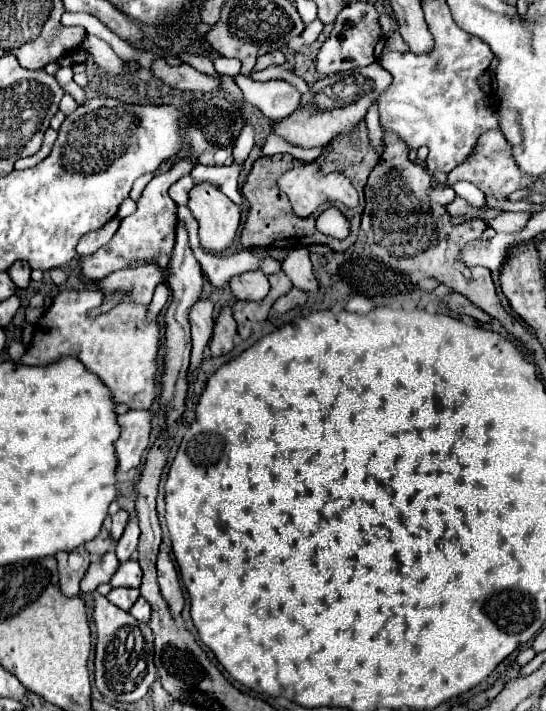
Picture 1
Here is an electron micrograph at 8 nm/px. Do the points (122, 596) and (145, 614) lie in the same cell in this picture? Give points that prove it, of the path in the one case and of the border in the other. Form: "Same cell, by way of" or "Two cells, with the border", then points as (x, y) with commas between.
Two cells, with the border (129, 611), (133, 607), (133, 604), (135, 604), (137, 598), (139, 598), (140, 595)

